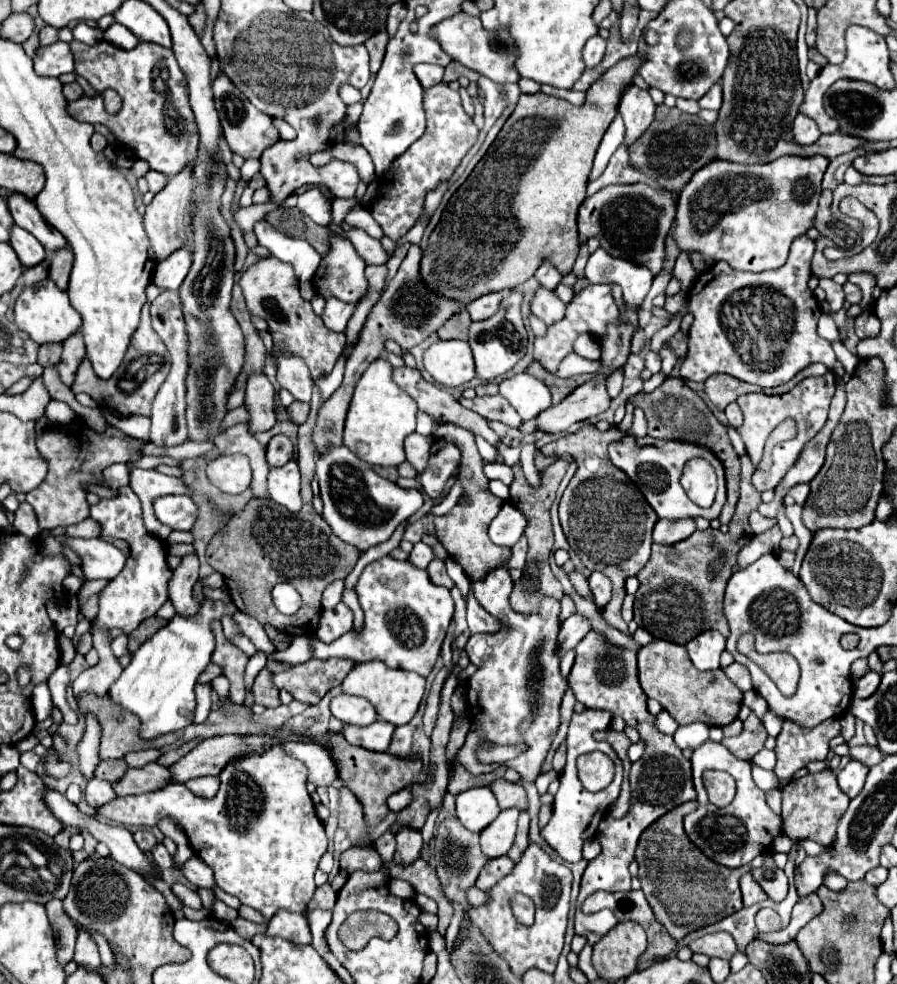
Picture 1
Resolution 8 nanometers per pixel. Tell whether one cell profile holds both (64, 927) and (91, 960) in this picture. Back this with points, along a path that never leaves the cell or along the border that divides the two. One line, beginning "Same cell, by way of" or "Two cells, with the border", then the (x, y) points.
Two cells, with the border (74, 959), (79, 929)

